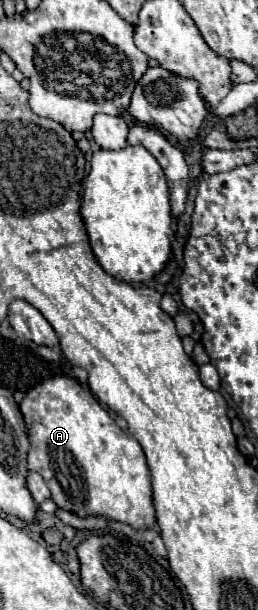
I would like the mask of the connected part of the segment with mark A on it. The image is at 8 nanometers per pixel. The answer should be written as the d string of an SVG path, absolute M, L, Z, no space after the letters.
M53 376L41 386L27 392L21 402L21 410L31 426L29 442L31 452L27 458L29 470L43 476L43 480L51 488L53 502L67 512L77 516L105 516L123 524L133 526L135 530L147 530L155 524L155 508L153 508L153 490L151 476L145 462L145 454L135 438L123 432L109 412L95 400L91 390L83 390L75 378Z

